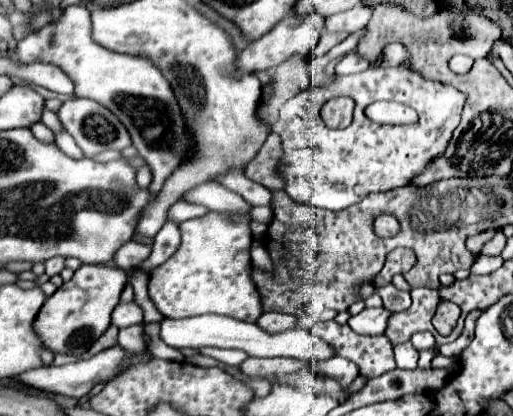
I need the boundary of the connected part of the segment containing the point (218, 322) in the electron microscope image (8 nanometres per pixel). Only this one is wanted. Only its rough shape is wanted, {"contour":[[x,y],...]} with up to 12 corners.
{"contour":[[216,314],[164,318],[174,348],[238,348],[258,358],[328,360],[310,330],[268,334]]}

